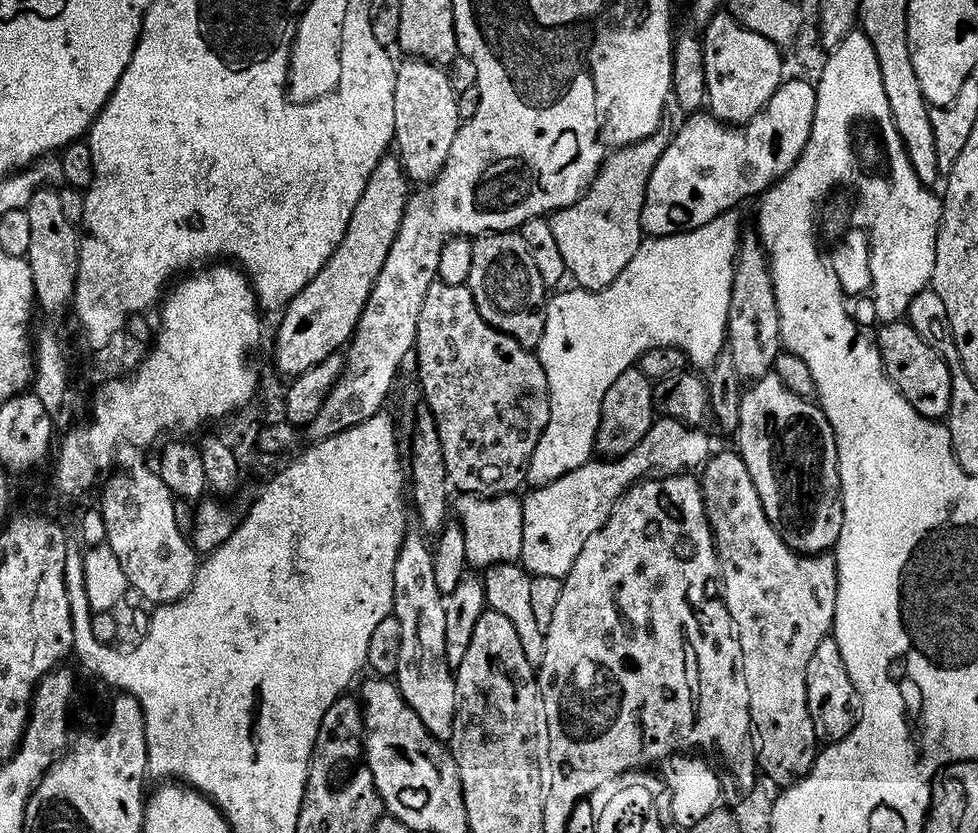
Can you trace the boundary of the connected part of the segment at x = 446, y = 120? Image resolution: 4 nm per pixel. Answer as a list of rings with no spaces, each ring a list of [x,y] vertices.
[[[419,58],[401,63],[396,73],[394,114],[396,115],[395,147],[400,147],[398,159],[404,165],[413,185],[431,185],[446,166],[450,146],[460,133],[461,118],[458,114],[457,89],[452,89],[443,67],[429,64]]]

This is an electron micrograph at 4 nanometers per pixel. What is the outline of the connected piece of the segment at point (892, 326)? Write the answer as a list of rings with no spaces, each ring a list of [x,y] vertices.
[[[888,322],[880,332],[878,347],[884,359],[884,370],[892,385],[907,398],[910,406],[927,420],[943,421],[950,410],[952,379],[943,355],[935,352],[908,322]]]

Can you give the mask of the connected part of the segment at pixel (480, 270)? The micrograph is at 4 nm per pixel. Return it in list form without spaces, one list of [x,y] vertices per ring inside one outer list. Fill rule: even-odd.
[[[519,231],[493,232],[487,236],[479,237],[472,245],[472,253],[474,262],[470,266],[470,278],[466,286],[472,292],[472,297],[476,299],[476,305],[484,321],[491,328],[496,328],[498,331],[506,333],[510,338],[517,340],[524,348],[539,349],[546,326],[548,300],[542,282],[542,274],[538,274],[538,266],[534,266],[534,258],[530,258],[530,250],[526,250],[523,235]]]

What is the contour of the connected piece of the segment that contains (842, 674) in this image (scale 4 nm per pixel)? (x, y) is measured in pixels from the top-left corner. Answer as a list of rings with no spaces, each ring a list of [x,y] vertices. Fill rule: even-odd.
[[[834,638],[823,640],[818,650],[814,650],[814,658],[810,658],[810,666],[806,670],[806,686],[808,687],[808,709],[810,718],[814,722],[817,741],[827,746],[850,738],[864,707],[862,698],[856,693],[856,687],[850,678],[850,670],[846,670],[842,650],[838,650],[838,642]]]

